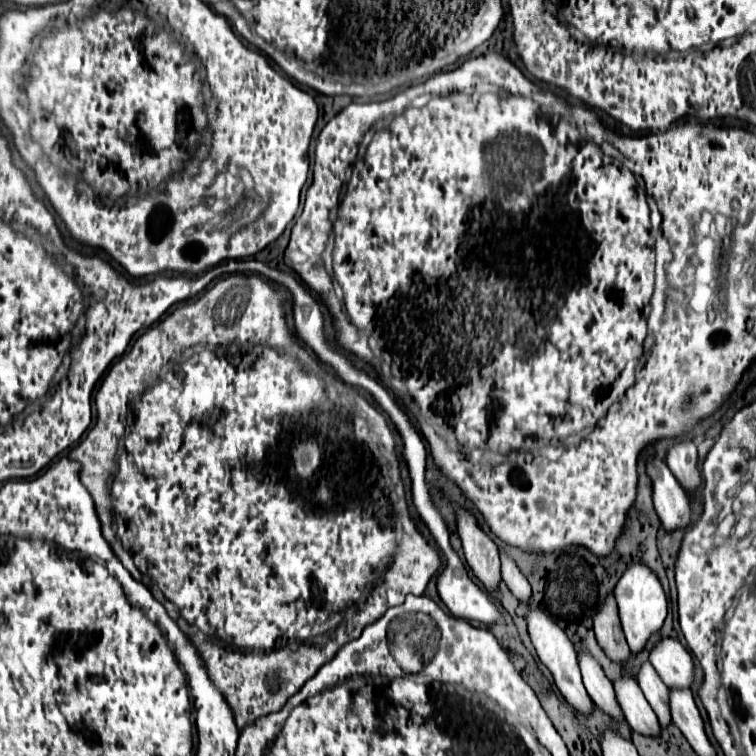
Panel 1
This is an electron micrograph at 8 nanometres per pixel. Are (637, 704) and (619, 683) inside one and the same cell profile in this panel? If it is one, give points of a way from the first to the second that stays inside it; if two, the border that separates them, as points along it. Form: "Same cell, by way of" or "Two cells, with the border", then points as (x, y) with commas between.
Same cell, by way of (630, 693)

